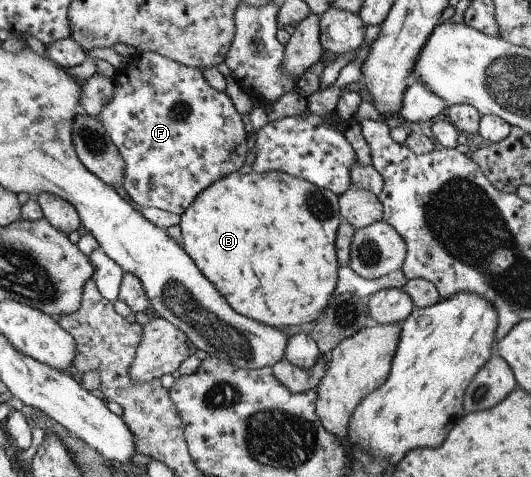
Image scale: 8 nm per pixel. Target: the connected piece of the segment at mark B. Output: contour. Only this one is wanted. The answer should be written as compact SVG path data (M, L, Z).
M251 171L247 174L232 172L219 177L219 180L204 188L191 201L191 204L180 214L179 226L181 228L181 245L184 251L193 259L197 268L205 275L205 278L220 292L220 295L229 303L229 306L250 319L272 326L273 328L283 328L305 324L312 320L320 320L324 310L329 304L329 298L333 296L333 291L337 284L337 272L340 264L335 250L336 232L341 224L342 218L339 212L338 196L329 189L324 189L315 184L307 182L283 171L271 171L259 174Z

